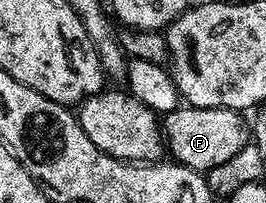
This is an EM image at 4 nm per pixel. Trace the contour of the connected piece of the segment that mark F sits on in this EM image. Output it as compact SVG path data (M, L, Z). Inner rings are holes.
M179 106L174 112L161 117L160 127L164 144L173 159L185 168L210 174L213 168L234 160L248 144L248 124L242 121L243 113L232 108L191 108Z

